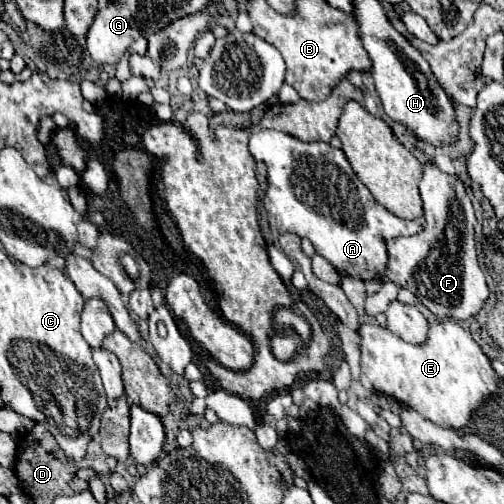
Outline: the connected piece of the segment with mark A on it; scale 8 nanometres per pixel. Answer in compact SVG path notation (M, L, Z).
M257 131L251 135L249 151L257 161L263 161L267 165L269 189L265 193L263 203L269 217L275 221L275 227L281 233L287 231L309 239L315 251L323 255L341 275L357 277L363 281L383 277L383 273L387 271L385 241L395 237L409 237L423 229L421 221L399 219L383 205L379 205L375 197L369 193L369 189L353 173L345 153L341 149L331 147L329 143L303 143L281 131Z

